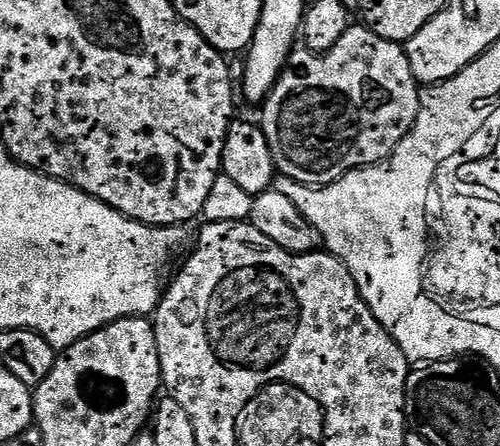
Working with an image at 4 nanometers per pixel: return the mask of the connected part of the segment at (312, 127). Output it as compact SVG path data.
M362 23L352 24L351 28L345 31L345 35L341 35L341 39L337 39L337 43L333 43L333 47L324 53L313 53L306 47L296 48L288 57L287 66L283 68L283 74L277 79L277 83L267 96L267 100L261 105L261 109L263 109L263 118L261 118L263 134L265 139L269 139L269 147L273 151L276 170L282 176L293 179L297 183L318 187L331 185L354 169L364 169L366 165L381 163L385 158L392 157L396 147L401 143L401 139L405 139L405 135L409 135L409 131L419 114L420 92L421 86L413 75L413 67L409 67L406 48L400 42L381 39L381 35L377 35Z

